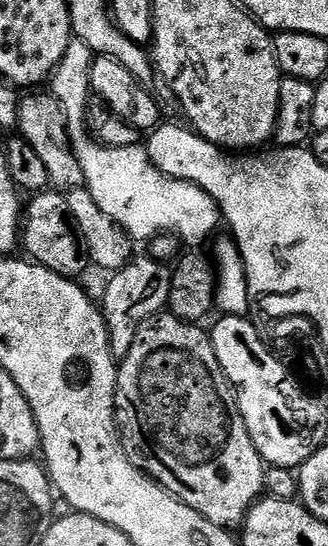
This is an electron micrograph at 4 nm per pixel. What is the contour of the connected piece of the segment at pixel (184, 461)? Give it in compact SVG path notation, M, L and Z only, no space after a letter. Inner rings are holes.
M169 313L143 323L132 349L120 360L114 410L126 456L137 467L208 521L234 529L263 498L268 467L248 435L248 425L244 425L244 417L238 412L238 396L220 367L214 343L202 329L199 324L185 323Z

